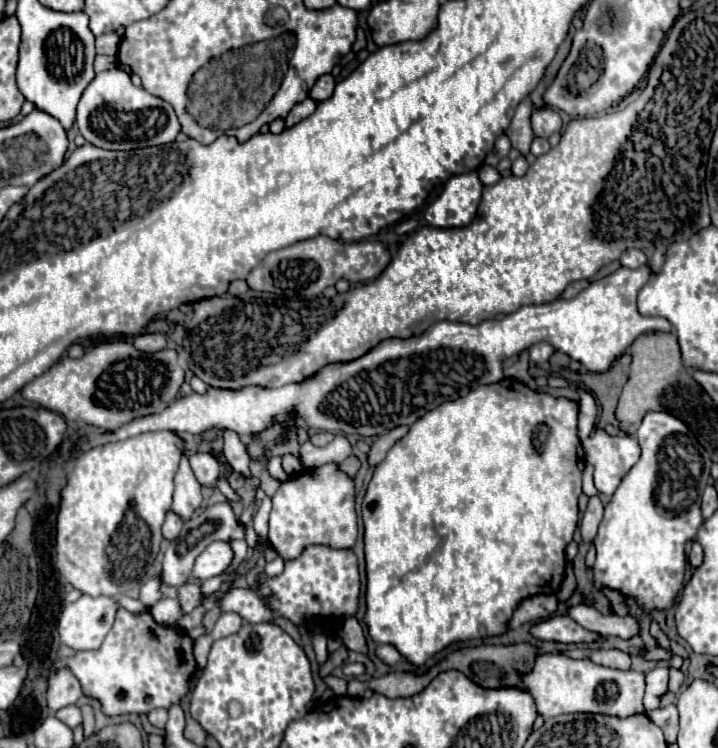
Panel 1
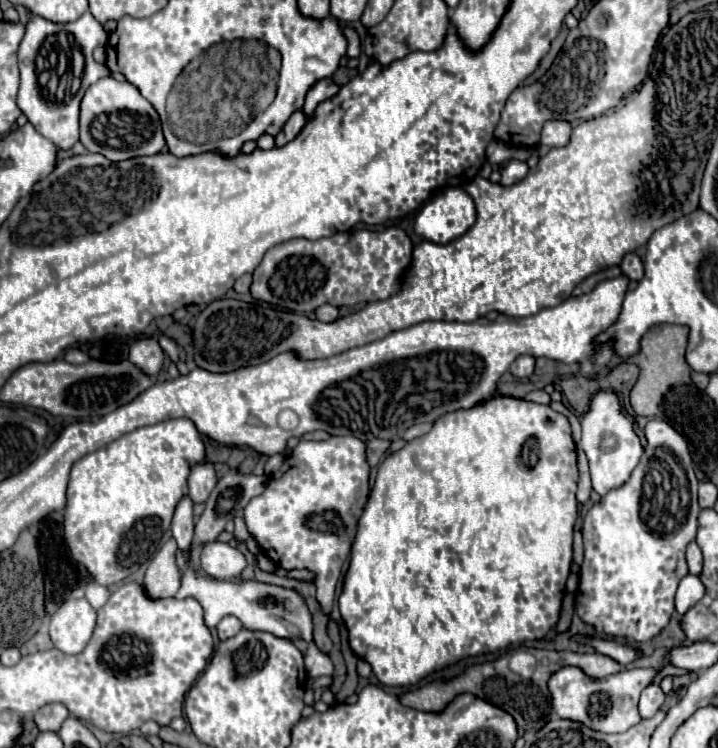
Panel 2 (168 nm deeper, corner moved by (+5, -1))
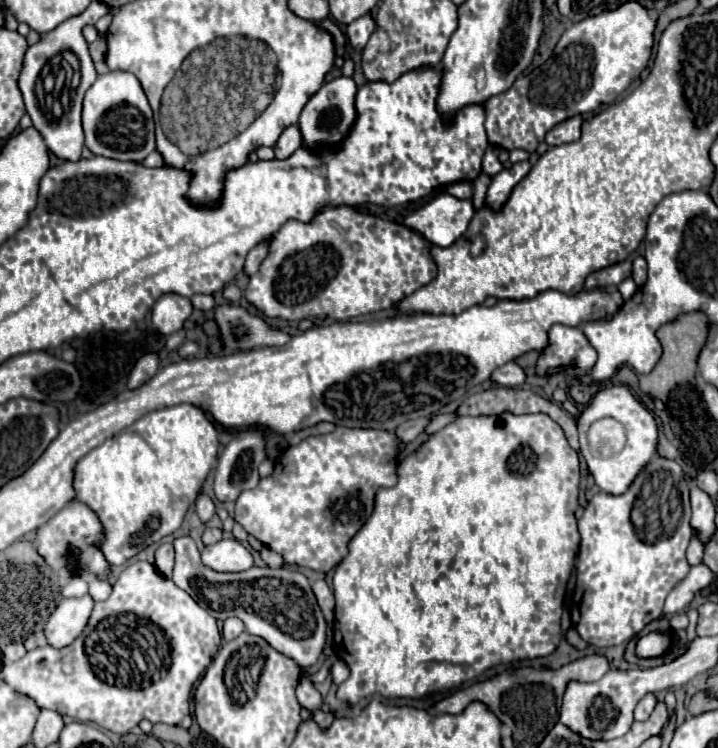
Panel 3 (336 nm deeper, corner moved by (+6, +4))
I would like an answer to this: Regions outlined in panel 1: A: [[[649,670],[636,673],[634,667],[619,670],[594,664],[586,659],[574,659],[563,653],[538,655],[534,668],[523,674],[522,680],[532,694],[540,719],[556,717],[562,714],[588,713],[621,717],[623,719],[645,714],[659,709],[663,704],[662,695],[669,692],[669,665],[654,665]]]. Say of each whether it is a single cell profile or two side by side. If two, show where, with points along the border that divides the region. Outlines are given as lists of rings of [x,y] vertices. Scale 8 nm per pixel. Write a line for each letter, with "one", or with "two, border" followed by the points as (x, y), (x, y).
A: two, border (645, 671), (644, 696), (642, 698), (645, 711)

